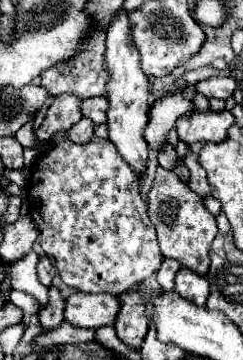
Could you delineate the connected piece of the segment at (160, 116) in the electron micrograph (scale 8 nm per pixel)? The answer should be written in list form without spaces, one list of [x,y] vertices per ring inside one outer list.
[[[187,85],[167,97],[157,99],[149,109],[149,123],[143,131],[143,137],[149,147],[163,151],[167,145],[167,135],[175,127],[177,119],[193,115],[193,99],[197,95],[197,89],[193,85]]]

